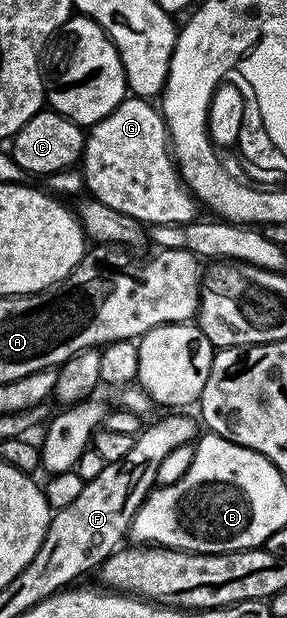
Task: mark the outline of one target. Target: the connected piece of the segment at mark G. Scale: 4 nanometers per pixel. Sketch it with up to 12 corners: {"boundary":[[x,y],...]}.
{"boundary":[[158,105],[88,129],[88,195],[142,226],[195,220]]}

